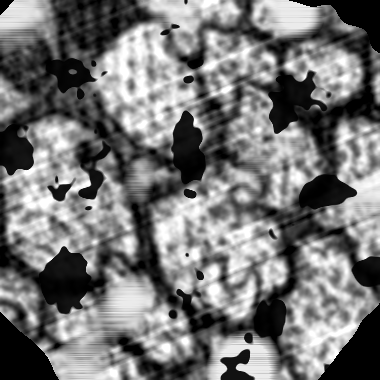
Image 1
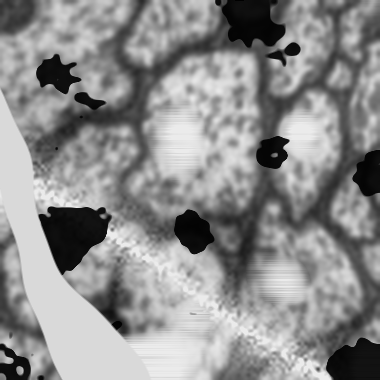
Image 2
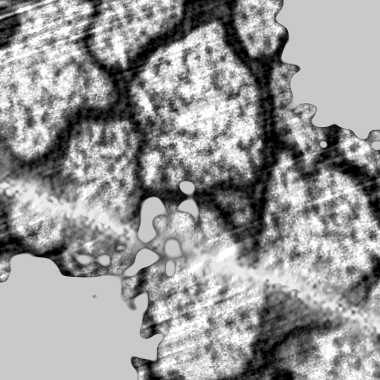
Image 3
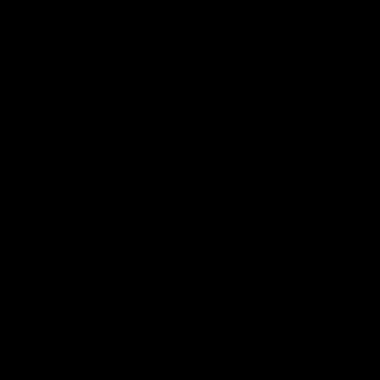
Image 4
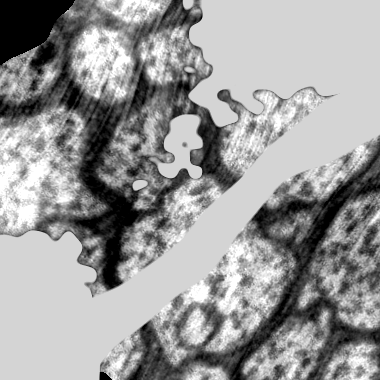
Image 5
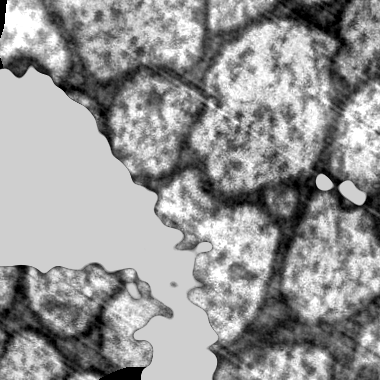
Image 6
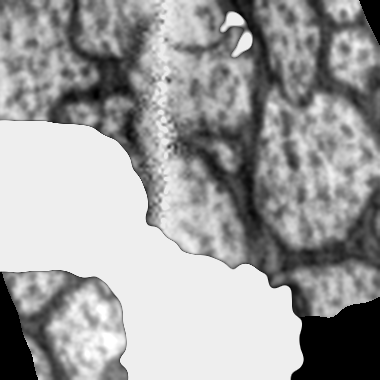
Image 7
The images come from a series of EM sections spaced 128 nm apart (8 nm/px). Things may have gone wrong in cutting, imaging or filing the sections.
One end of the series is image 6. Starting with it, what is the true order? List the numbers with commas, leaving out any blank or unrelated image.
6, 2, 3, 5, 7, 1

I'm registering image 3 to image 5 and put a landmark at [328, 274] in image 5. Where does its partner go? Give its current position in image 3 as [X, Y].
[286, 191]

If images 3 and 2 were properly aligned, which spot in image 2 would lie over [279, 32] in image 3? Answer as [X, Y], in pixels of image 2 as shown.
[302, 72]

